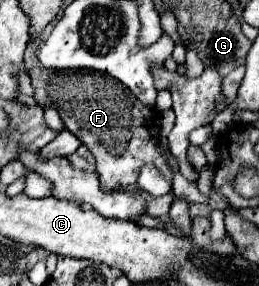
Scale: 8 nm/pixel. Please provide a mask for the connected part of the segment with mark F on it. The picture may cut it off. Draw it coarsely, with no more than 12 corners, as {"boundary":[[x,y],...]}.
{"boundary":[[31,69],[103,191],[163,179],[161,111],[99,71]]}

